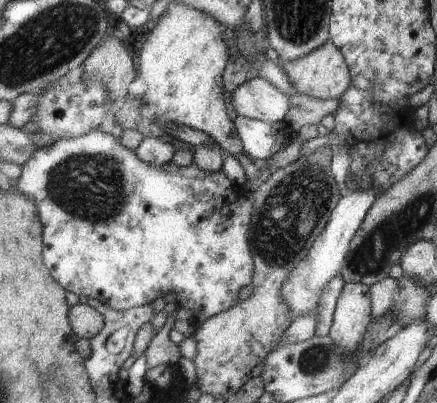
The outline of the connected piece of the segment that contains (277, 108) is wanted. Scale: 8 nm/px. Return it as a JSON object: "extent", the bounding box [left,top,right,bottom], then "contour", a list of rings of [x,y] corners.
{"extent":[230,77,289,123],"contour":[[[261,77],[242,82],[230,97],[237,115],[266,123],[281,123],[289,106],[288,94]]]}

